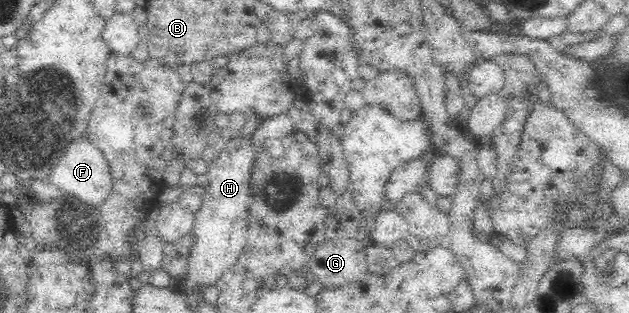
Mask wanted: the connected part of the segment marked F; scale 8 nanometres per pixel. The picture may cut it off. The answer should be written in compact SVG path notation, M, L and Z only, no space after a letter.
M87 136L77 138L68 145L64 155L58 160L58 164L50 173L50 182L57 188L65 190L69 197L79 198L82 202L88 202L92 206L102 206L108 195L112 192L113 180L110 173L110 165L105 154L96 148Z

